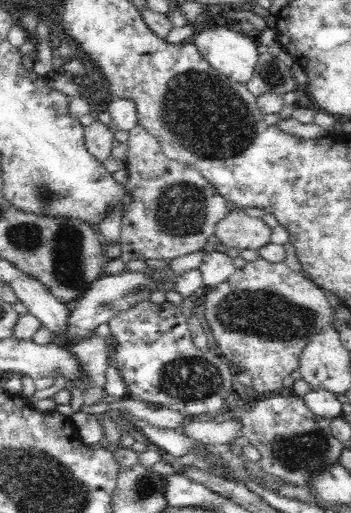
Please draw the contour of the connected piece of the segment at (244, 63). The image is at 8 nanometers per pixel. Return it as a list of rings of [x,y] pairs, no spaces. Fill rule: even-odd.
[[[226,25],[195,34],[191,41],[200,50],[201,56],[218,72],[236,83],[248,83],[259,58],[258,50],[256,50],[259,44],[257,40],[251,39],[250,34],[238,33],[231,26]]]

